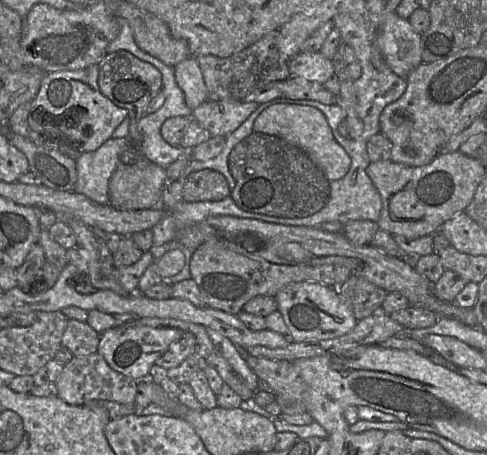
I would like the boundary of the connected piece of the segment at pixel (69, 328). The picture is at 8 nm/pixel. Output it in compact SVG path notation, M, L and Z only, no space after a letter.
M68 319L62 336L62 346L69 349L74 356L88 356L97 352L100 336L87 322Z

